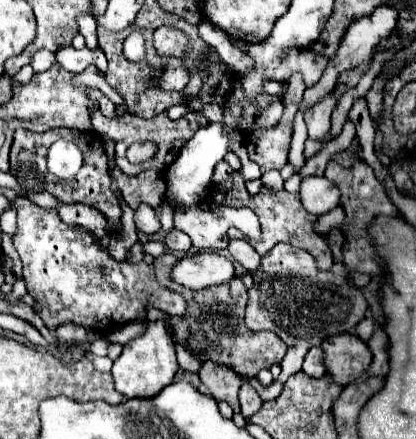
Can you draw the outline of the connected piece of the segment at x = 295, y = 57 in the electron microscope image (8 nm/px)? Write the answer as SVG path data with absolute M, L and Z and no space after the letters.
M291 48L291 50L287 50L283 62L275 68L271 78L281 82L281 80L285 80L285 76L299 72L299 74L303 74L305 86L313 86L321 78L323 66L327 66L325 56L319 56L305 48Z

